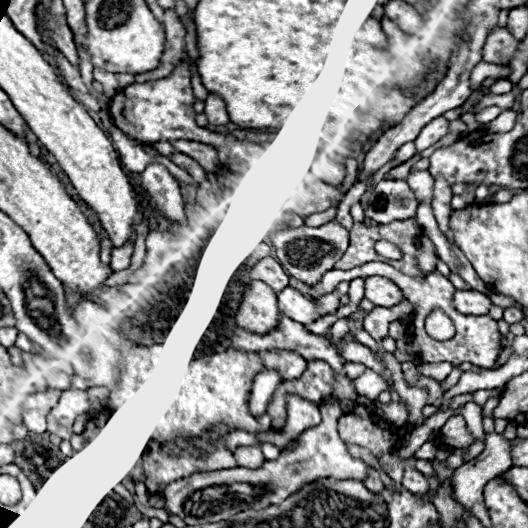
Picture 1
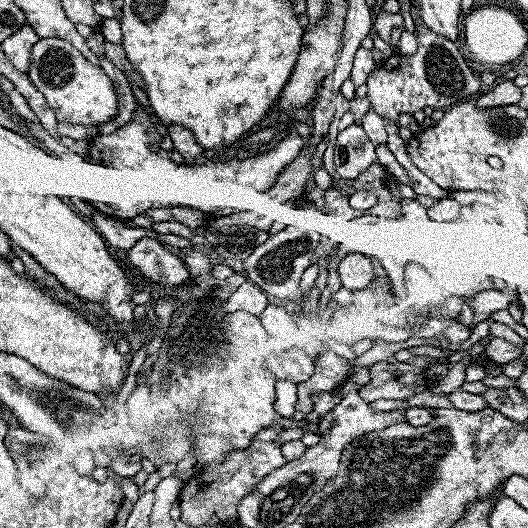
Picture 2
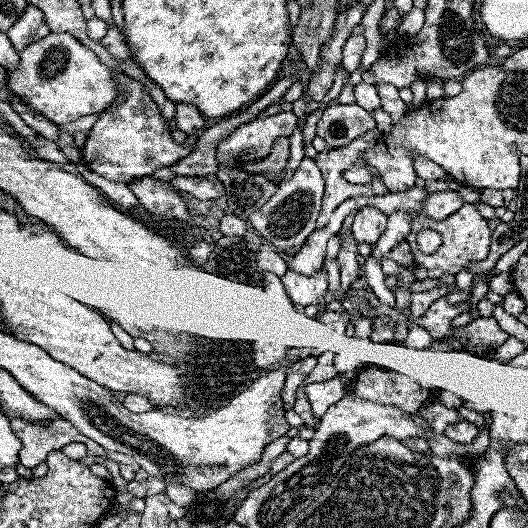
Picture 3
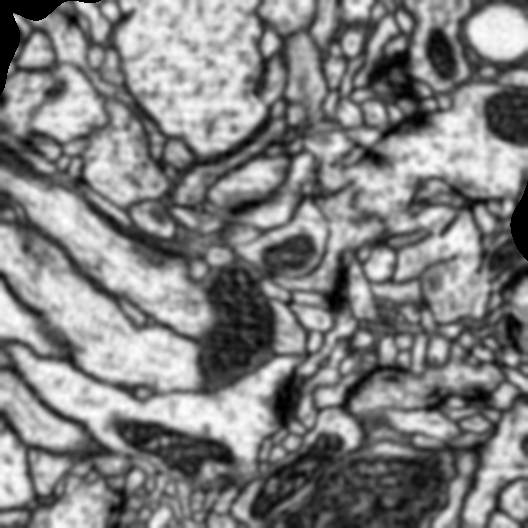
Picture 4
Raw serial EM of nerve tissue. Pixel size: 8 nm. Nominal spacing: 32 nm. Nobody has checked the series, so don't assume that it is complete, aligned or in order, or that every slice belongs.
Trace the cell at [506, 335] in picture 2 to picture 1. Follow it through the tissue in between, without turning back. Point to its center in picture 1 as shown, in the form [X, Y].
[470, 412]

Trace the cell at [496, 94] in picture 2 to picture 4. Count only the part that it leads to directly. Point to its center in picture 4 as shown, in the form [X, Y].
[520, 78]

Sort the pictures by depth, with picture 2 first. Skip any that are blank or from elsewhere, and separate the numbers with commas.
2, 1, 3, 4

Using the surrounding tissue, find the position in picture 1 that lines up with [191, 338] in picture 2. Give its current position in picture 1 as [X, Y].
[174, 274]

